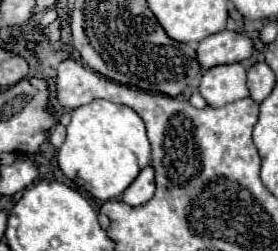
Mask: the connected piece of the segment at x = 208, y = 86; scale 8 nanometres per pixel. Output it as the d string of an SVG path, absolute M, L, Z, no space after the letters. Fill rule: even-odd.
M233 62L205 70L199 92L209 106L225 106L229 102L247 98L249 88L245 84L245 68L239 62Z

